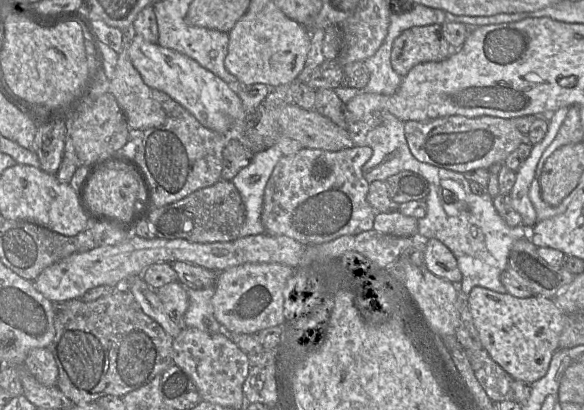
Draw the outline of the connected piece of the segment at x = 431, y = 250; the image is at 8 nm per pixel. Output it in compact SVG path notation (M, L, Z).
M430 238L427 241L424 263L427 269L438 277L445 278L452 283L459 283L462 280L456 257L436 238Z

